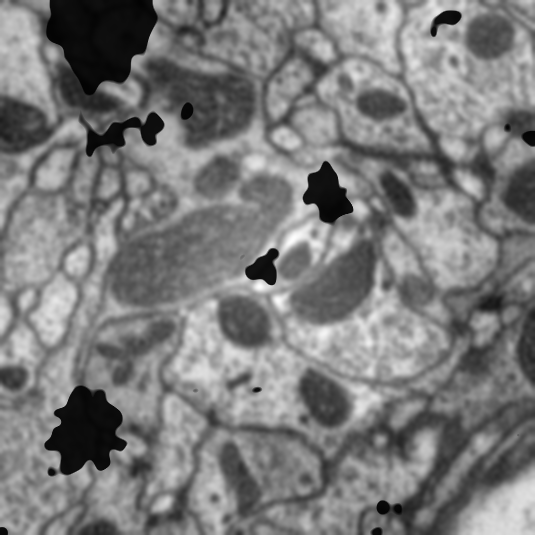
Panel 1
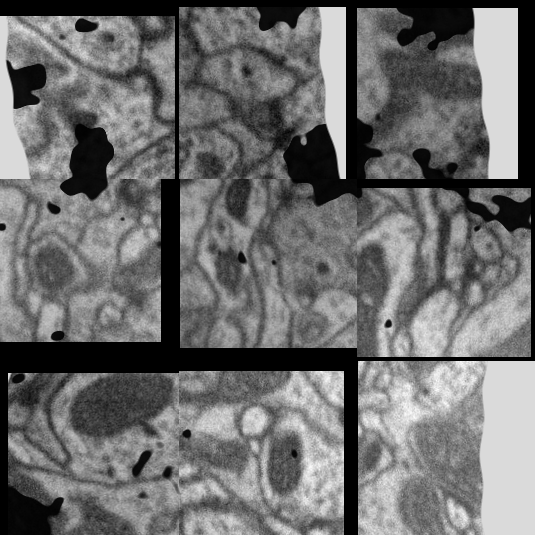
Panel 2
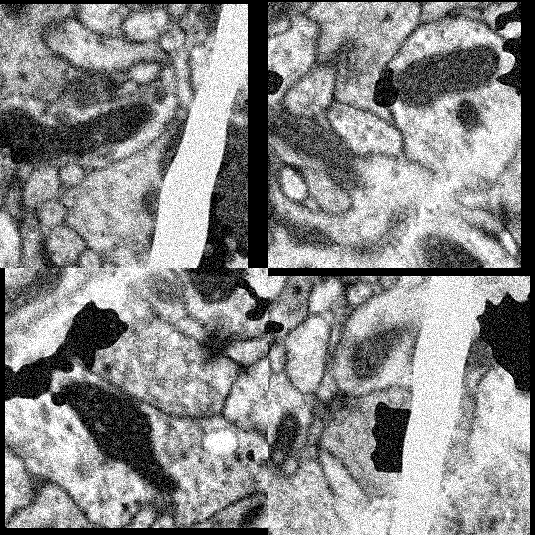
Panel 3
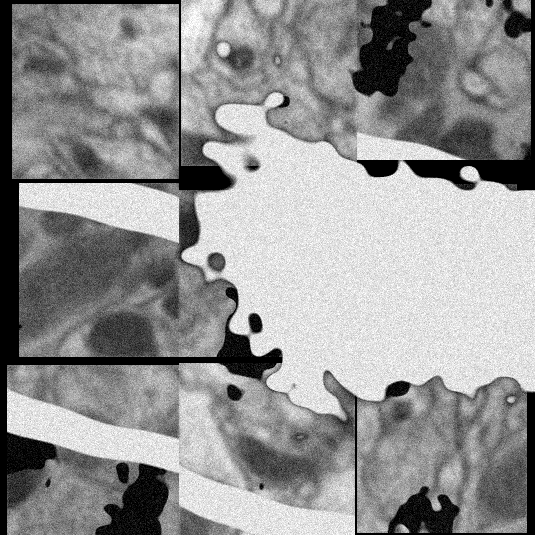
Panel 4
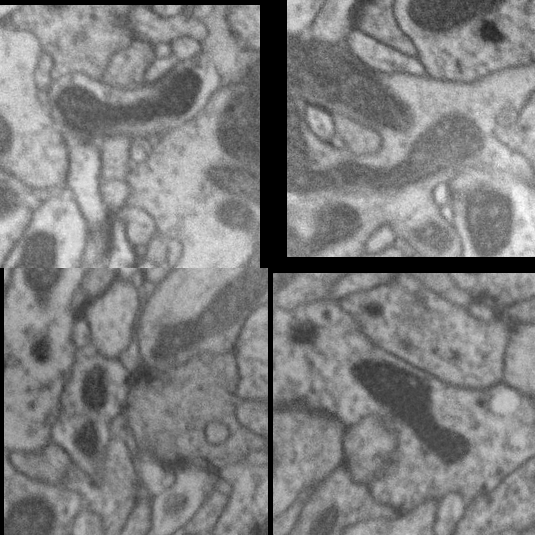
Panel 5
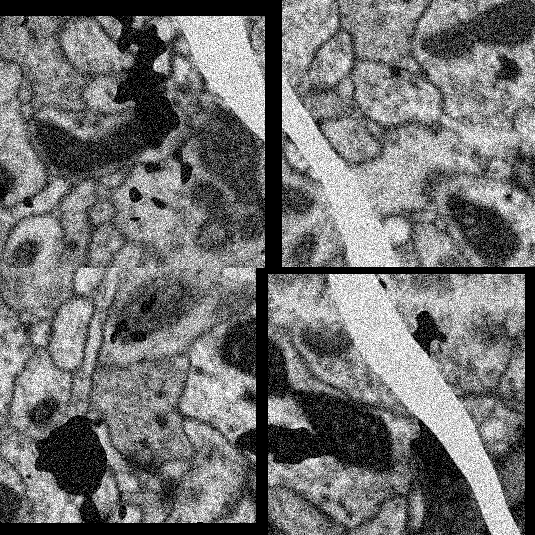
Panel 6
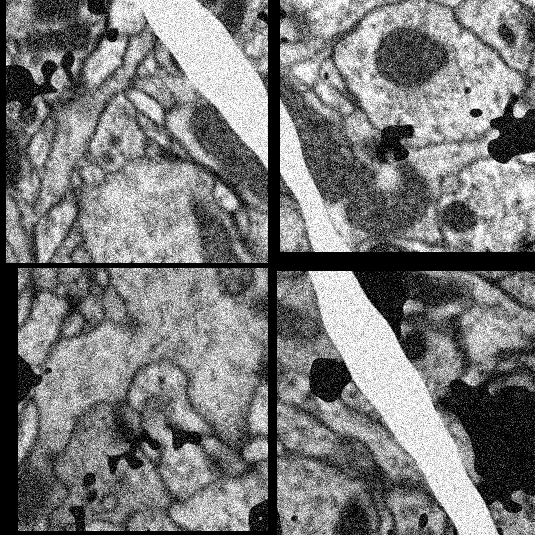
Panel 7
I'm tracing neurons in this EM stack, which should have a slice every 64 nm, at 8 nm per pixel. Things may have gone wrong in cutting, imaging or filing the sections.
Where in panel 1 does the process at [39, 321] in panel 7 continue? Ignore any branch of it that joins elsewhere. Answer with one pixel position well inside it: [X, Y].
[59, 299]

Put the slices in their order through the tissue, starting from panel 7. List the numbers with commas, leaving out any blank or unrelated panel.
7, 2, 5, 3, 6, 4, 1

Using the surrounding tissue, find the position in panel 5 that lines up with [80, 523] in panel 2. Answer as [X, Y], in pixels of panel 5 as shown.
[434, 117]

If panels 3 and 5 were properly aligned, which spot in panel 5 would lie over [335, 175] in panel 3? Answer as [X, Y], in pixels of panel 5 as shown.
[361, 108]

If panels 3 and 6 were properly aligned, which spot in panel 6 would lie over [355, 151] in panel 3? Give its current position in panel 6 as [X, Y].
[380, 108]

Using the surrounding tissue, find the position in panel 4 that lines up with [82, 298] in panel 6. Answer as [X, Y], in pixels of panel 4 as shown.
[447, 486]

